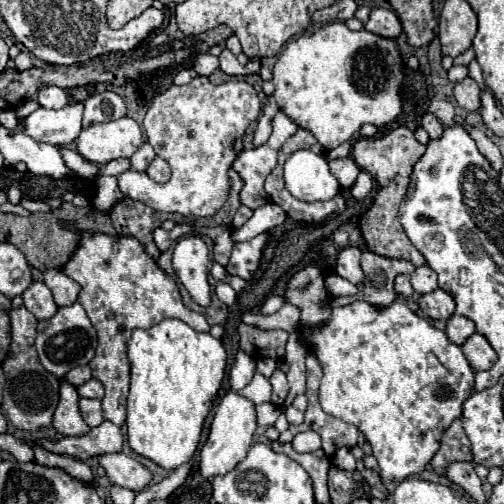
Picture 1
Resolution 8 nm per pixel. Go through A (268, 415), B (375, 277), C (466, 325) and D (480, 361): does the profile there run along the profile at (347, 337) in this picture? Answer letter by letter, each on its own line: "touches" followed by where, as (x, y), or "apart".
A: apart
B: touches (365, 301)
C: touches (450, 341)
D: touches (467, 360)

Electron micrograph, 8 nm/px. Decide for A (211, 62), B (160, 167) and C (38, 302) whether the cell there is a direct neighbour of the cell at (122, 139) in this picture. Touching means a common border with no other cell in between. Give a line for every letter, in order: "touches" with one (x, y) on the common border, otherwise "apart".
A: apart
B: apart
C: apart

